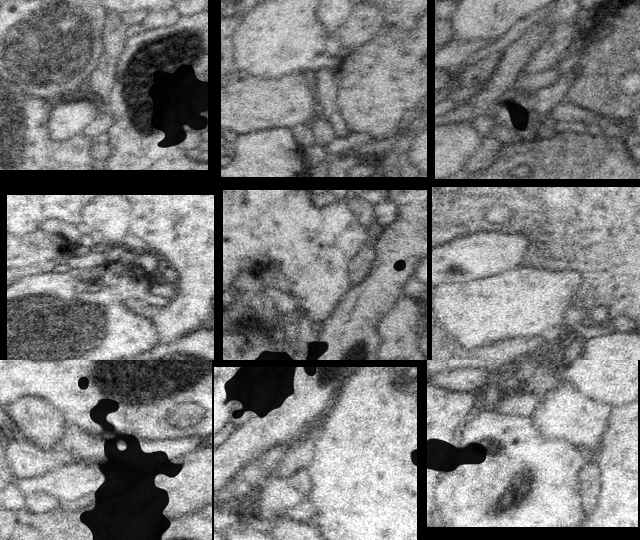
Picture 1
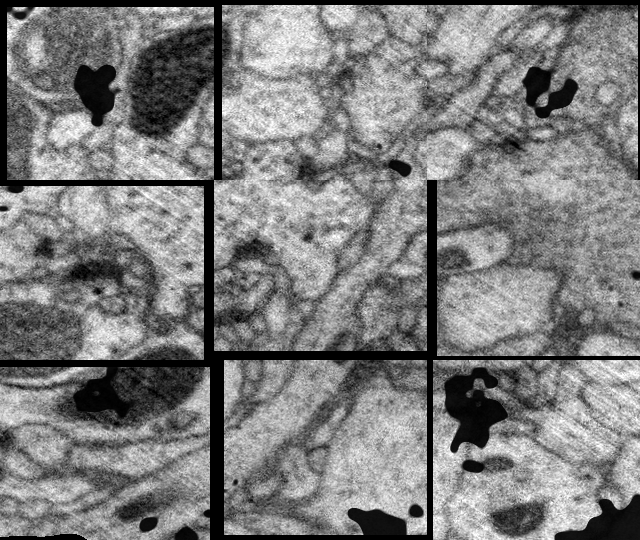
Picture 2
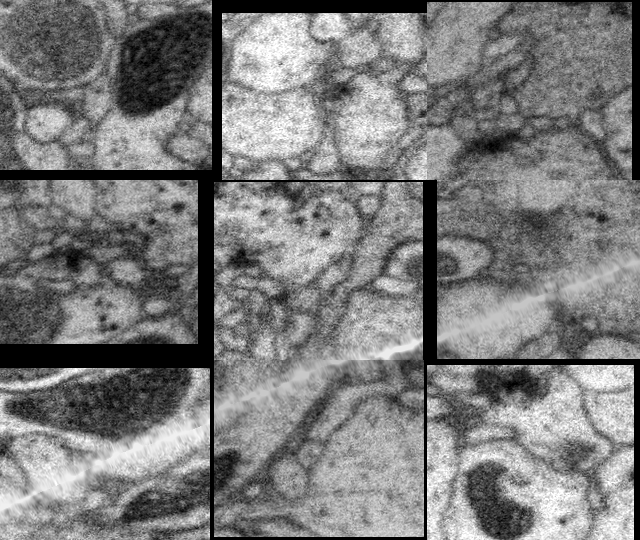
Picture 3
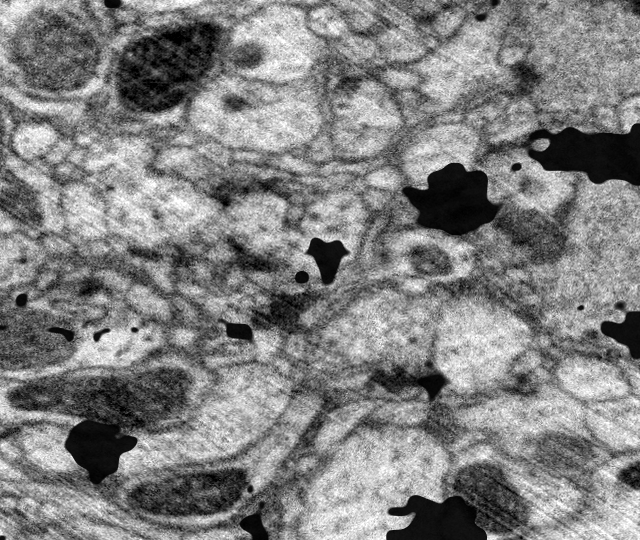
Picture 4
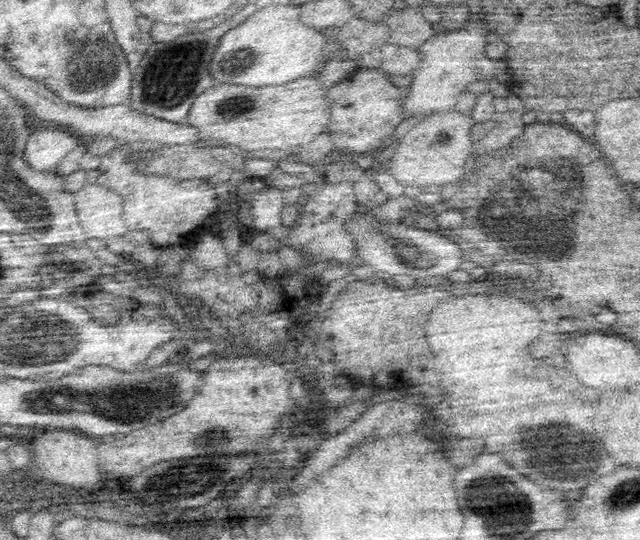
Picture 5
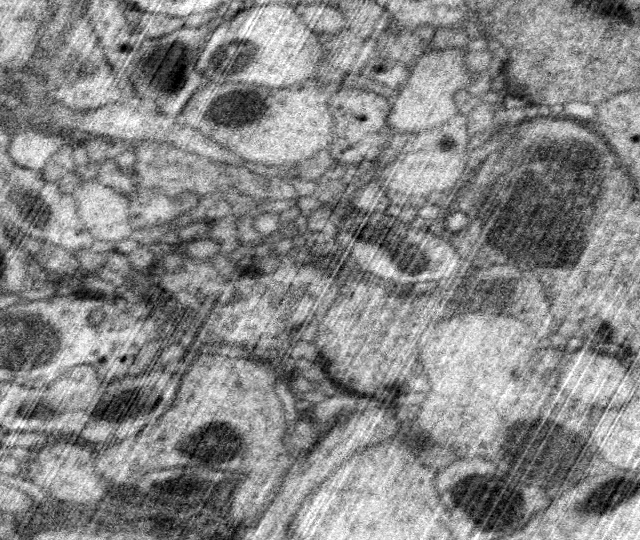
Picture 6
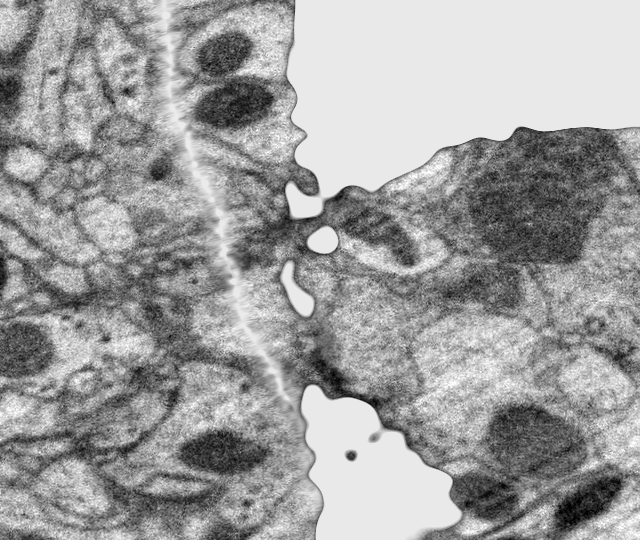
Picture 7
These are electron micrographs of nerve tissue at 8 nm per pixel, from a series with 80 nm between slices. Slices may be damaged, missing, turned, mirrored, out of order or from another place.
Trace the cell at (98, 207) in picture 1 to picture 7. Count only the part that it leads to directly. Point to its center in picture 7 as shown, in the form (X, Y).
(108, 224)

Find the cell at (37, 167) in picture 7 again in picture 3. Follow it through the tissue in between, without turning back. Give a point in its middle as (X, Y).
(44, 122)

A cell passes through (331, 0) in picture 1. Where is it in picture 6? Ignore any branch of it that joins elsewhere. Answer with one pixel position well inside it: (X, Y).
(324, 19)

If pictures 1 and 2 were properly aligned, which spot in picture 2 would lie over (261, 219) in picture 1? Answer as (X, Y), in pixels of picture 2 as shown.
(255, 203)

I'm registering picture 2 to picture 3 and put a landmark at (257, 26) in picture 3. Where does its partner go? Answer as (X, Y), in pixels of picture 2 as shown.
(264, 15)

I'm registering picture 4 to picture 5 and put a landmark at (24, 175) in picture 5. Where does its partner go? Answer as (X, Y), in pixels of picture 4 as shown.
(6, 172)

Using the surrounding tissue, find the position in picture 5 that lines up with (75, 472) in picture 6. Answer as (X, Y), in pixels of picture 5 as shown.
(80, 465)

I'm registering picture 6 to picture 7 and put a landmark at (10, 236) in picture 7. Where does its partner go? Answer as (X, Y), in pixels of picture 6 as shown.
(8, 229)

